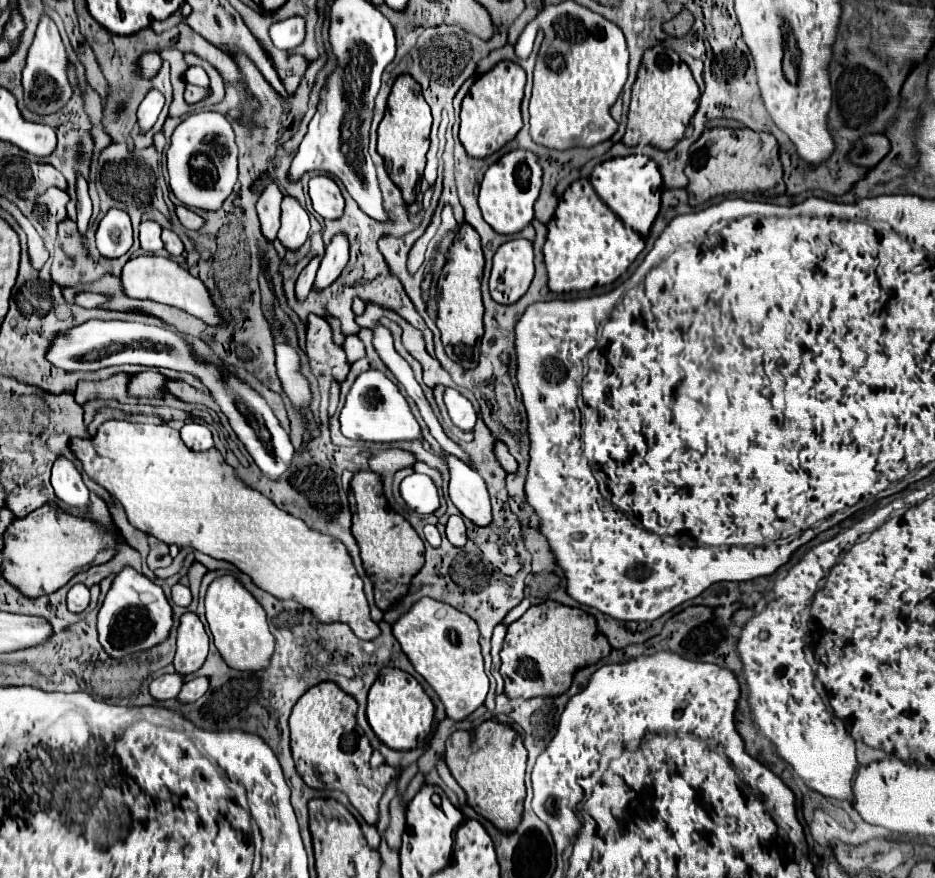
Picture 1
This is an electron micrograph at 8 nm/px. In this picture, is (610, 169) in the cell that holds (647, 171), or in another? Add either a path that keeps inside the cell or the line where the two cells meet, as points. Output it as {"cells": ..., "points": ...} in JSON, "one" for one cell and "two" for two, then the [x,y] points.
{"cells":"one","points":[[624,170]]}

